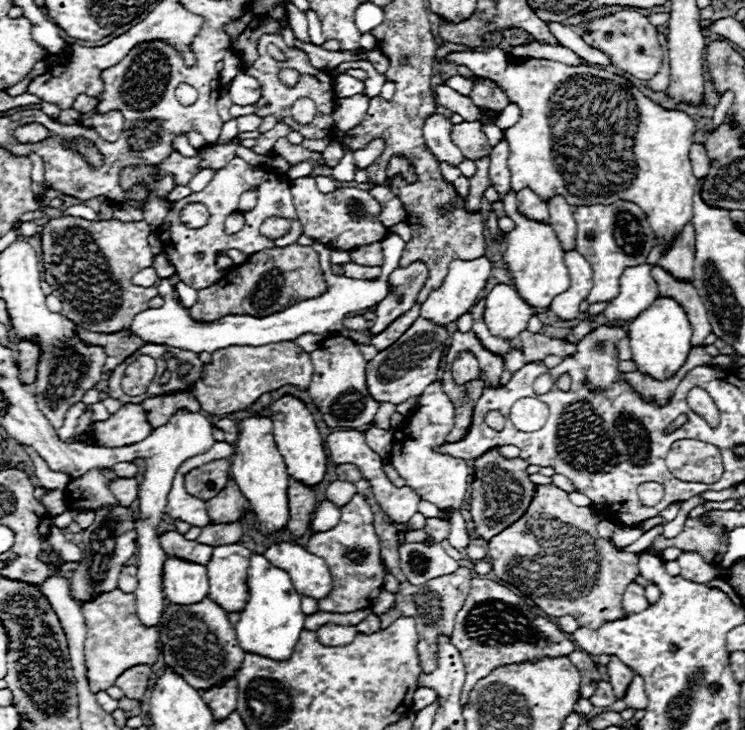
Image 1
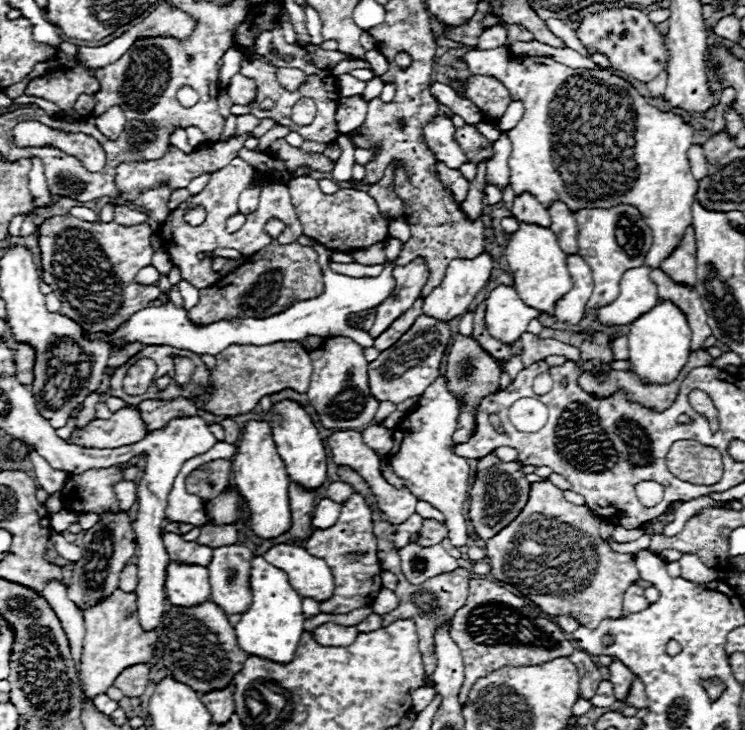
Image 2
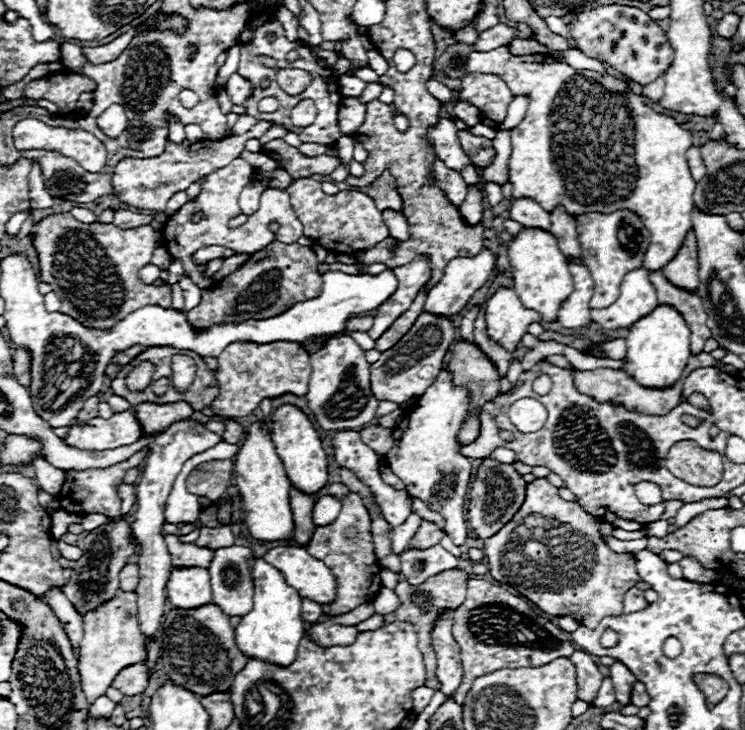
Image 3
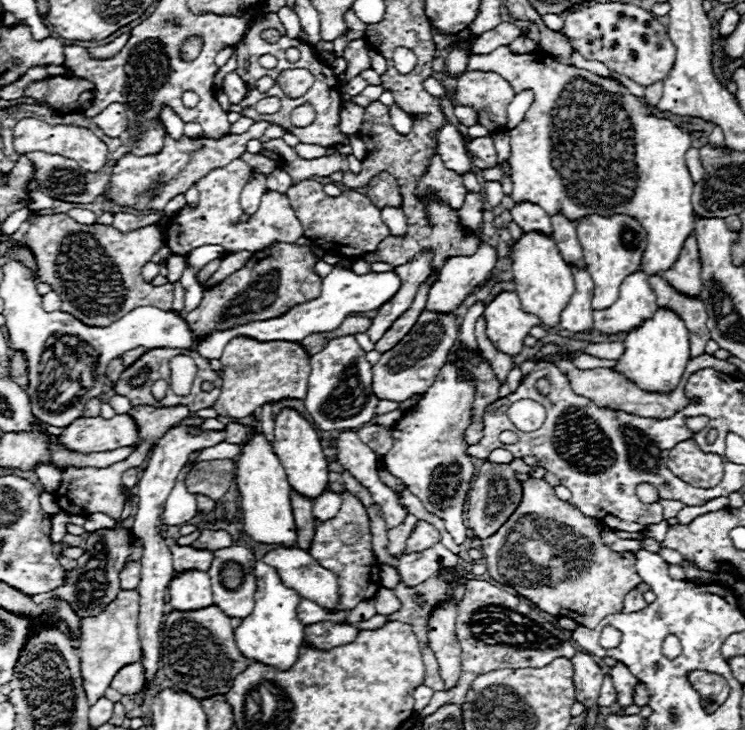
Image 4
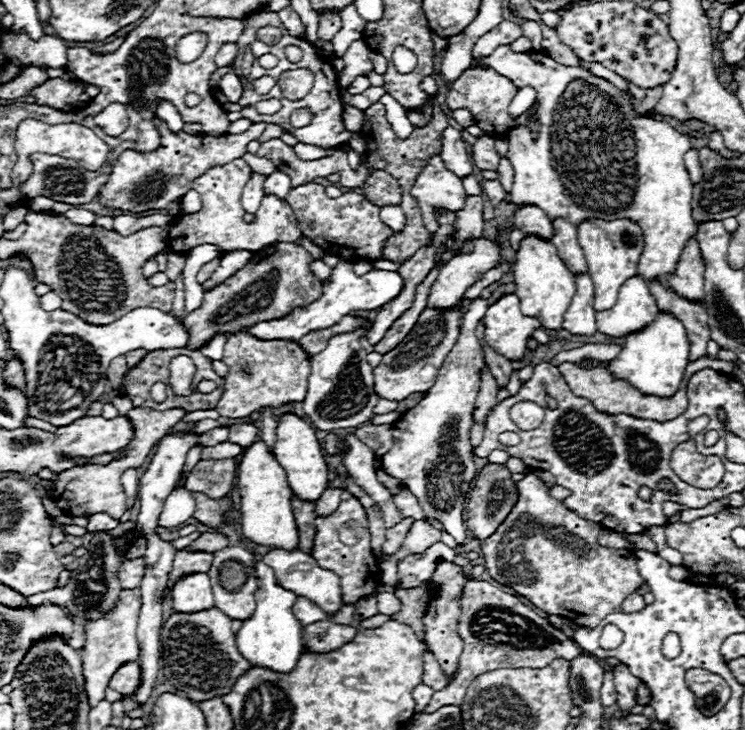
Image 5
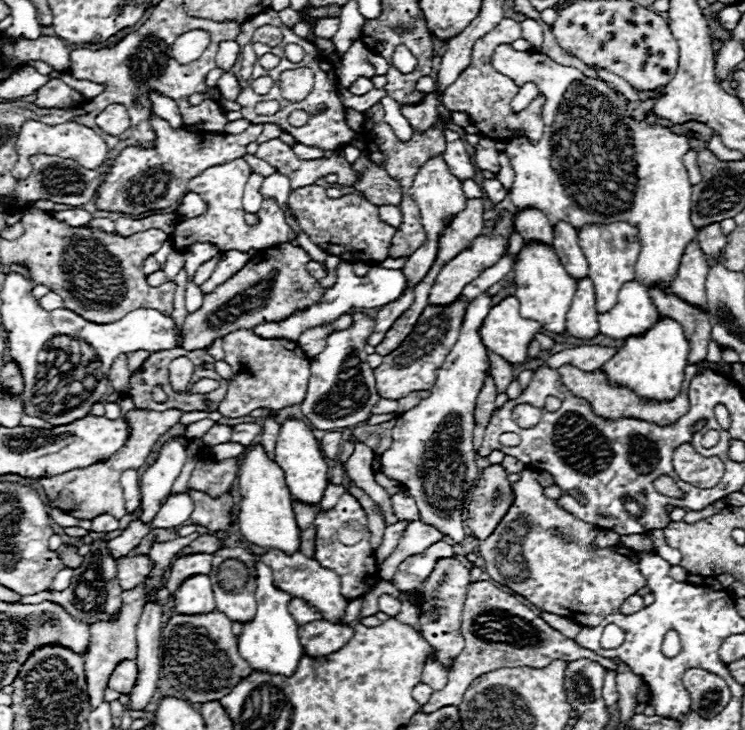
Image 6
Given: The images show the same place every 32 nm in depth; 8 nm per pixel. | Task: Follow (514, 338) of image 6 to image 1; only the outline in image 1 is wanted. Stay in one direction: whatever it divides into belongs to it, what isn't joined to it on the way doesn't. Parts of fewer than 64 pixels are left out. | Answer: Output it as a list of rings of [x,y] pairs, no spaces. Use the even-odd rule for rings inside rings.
[[[498,284],[486,296],[484,322],[494,336],[504,340],[512,340],[522,330],[526,330],[532,314],[536,314],[536,310],[522,302],[514,286]]]

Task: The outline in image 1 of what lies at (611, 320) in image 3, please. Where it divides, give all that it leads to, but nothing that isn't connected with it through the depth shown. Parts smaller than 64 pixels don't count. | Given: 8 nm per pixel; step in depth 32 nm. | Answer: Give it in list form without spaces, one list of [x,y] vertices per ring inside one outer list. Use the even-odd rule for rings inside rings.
[[[648,264],[626,268],[620,280],[620,294],[602,310],[602,318],[608,324],[630,322],[650,308],[656,296],[658,284],[652,280]]]

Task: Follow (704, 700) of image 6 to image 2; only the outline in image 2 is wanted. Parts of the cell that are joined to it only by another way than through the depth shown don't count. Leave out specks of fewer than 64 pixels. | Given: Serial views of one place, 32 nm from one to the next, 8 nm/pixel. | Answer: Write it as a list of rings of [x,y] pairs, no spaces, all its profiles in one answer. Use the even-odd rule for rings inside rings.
[[[704,680],[704,682],[702,682],[702,686],[704,686],[706,694],[710,696],[710,700],[720,698],[720,696],[722,696],[722,692],[726,690],[724,682],[720,682],[720,680]]]

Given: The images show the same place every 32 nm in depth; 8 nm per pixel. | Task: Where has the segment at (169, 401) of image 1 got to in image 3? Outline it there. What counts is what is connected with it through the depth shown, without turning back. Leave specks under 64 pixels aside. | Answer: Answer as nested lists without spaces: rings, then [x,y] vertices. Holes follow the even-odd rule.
[[[186,402],[178,404],[138,404],[134,406],[134,414],[142,426],[142,436],[152,436],[156,432],[164,432],[172,422],[186,420],[194,414],[194,410]]]

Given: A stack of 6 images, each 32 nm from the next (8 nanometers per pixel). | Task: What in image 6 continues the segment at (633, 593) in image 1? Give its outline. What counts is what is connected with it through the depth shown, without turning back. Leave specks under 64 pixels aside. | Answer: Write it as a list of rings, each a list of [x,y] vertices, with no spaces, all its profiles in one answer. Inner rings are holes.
[[[634,594],[634,596],[630,596],[630,600],[626,600],[624,604],[622,604],[622,608],[620,608],[620,614],[634,614],[634,612],[638,612],[638,610],[642,610],[644,608],[644,602],[642,602],[642,596],[638,596],[638,594]]]

